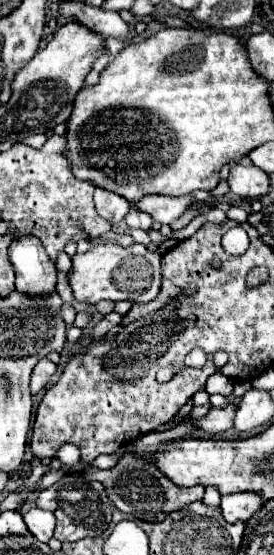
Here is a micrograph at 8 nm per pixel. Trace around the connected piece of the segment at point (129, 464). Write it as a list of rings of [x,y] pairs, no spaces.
[[[126,453],[124,457],[120,457],[118,465],[108,469],[108,471],[100,471],[96,467],[88,467],[88,469],[84,469],[84,477],[100,481],[104,485],[104,489],[108,491],[110,501],[120,511],[130,513],[136,519],[150,521],[150,523],[162,521],[164,515],[172,513],[172,511],[180,511],[180,509],[188,507],[190,503],[202,499],[202,495],[204,495],[204,487],[192,487],[192,489],[176,487],[152,463],[148,463],[144,457],[136,457],[134,453]]]

